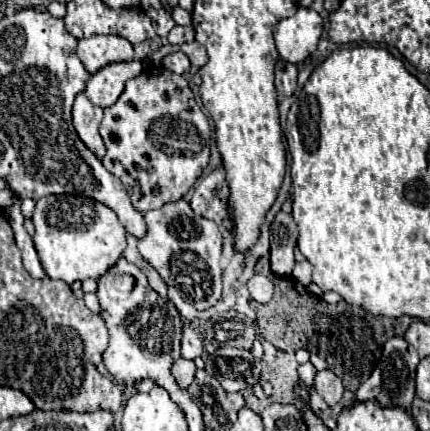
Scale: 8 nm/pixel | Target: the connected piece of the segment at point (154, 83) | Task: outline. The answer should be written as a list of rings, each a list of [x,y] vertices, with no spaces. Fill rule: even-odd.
[[[147,66],[139,76],[127,82],[119,100],[105,110],[99,134],[107,146],[107,154],[101,160],[103,166],[123,182],[133,206],[141,214],[183,198],[209,162],[209,120],[197,106],[187,80],[179,74],[171,74],[163,66]]]

